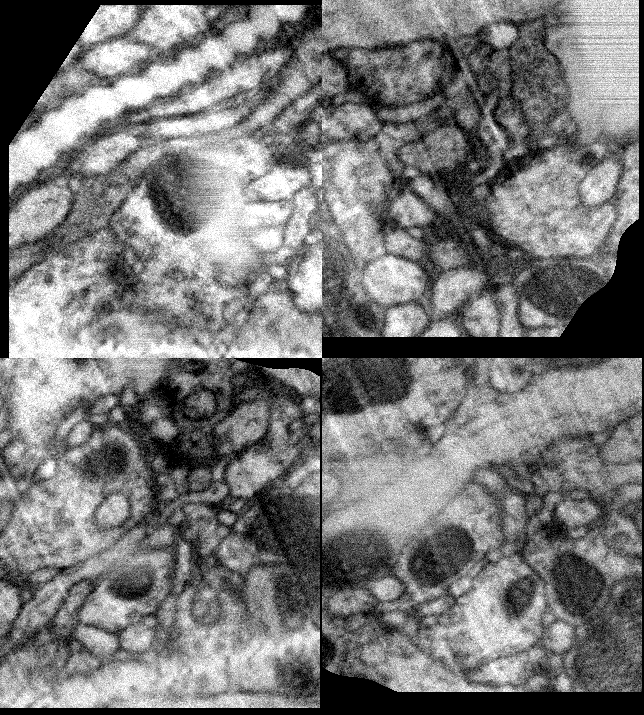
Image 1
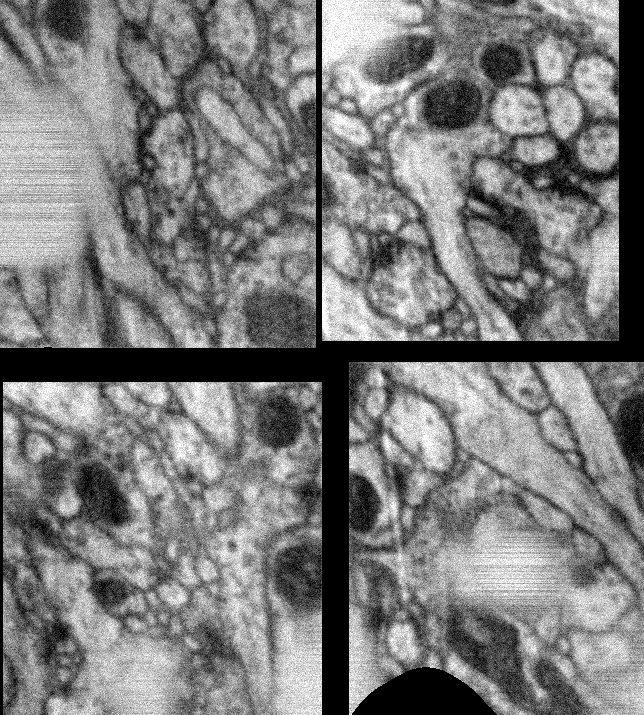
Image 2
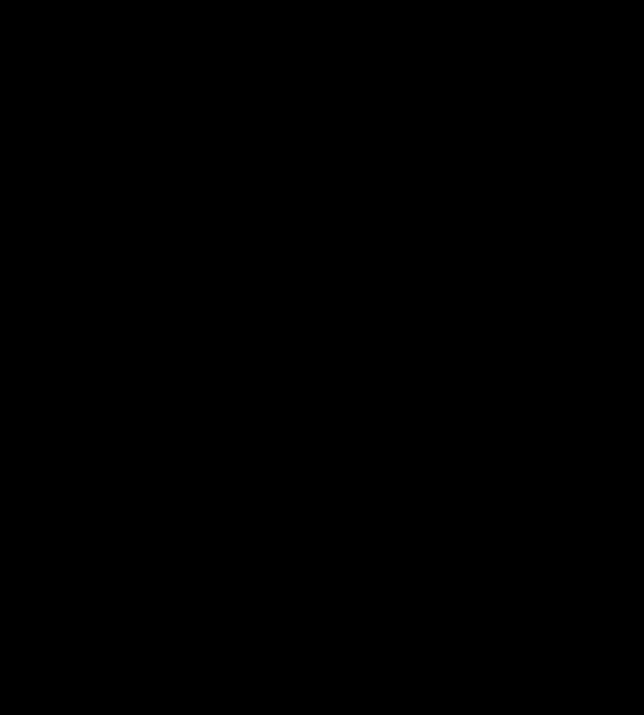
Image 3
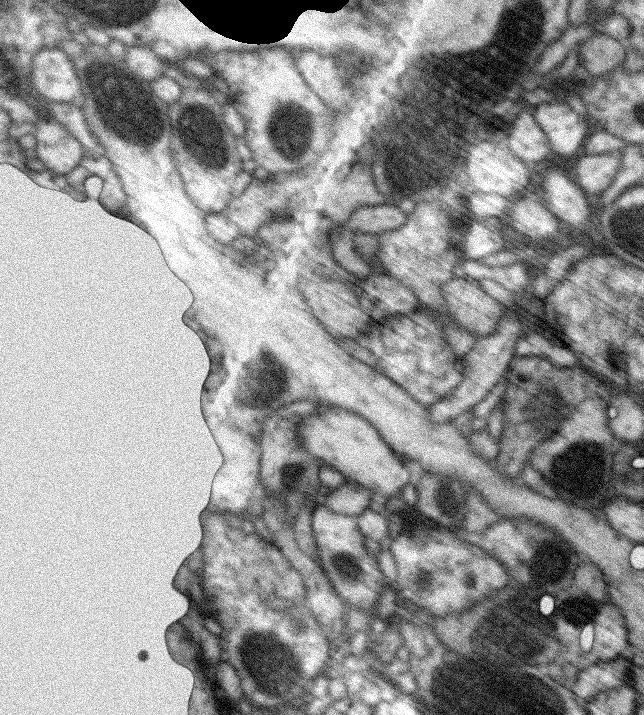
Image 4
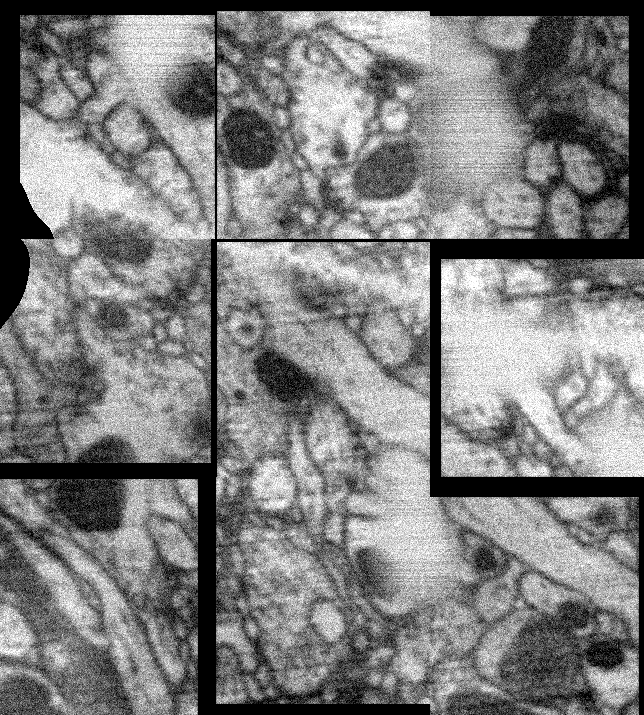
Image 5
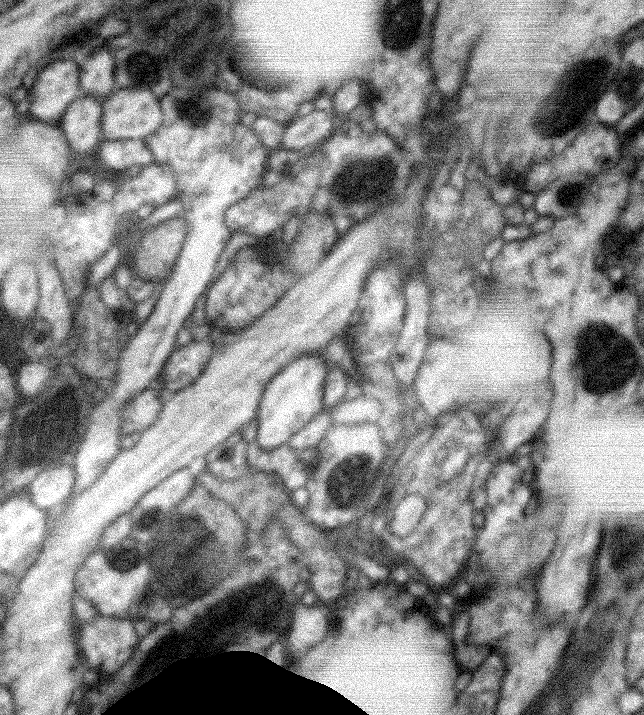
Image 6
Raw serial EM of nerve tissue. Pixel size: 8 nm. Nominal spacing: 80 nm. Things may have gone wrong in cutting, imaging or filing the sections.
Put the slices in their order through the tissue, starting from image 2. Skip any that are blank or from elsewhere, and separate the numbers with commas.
2, 6, 5, 1, 4

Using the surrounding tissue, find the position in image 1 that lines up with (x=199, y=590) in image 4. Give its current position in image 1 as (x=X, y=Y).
(x=10, y=498)

